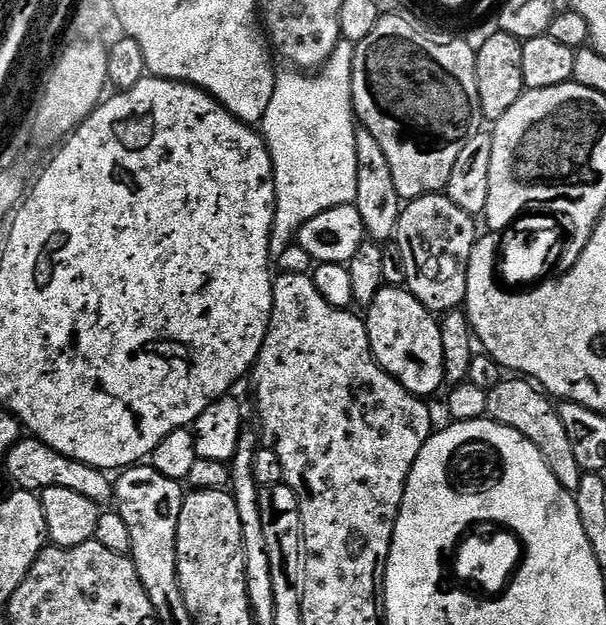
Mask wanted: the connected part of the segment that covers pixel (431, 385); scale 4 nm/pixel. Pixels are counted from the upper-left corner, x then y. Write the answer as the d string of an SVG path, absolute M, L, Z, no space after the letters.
M386 286L375 294L364 317L373 357L411 394L430 398L445 384L443 338L438 317L412 296L405 286Z

